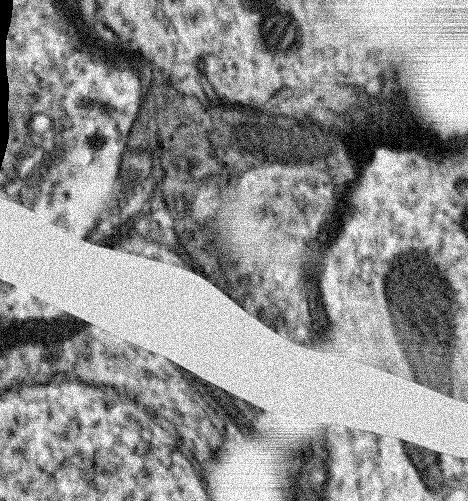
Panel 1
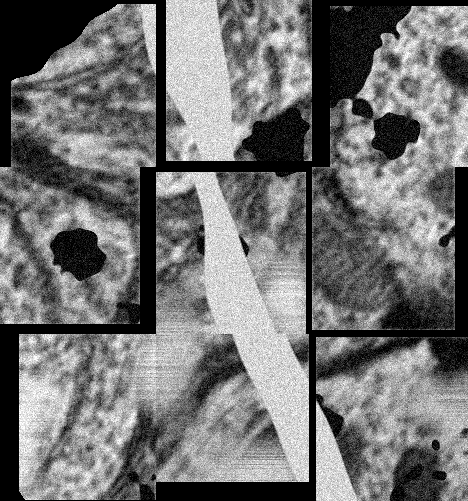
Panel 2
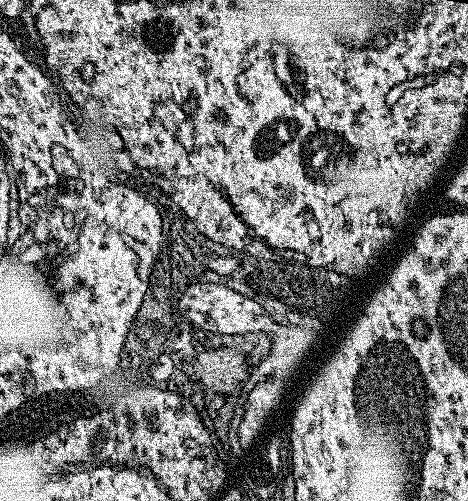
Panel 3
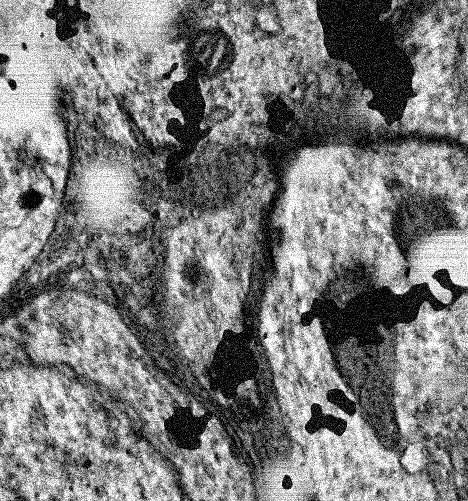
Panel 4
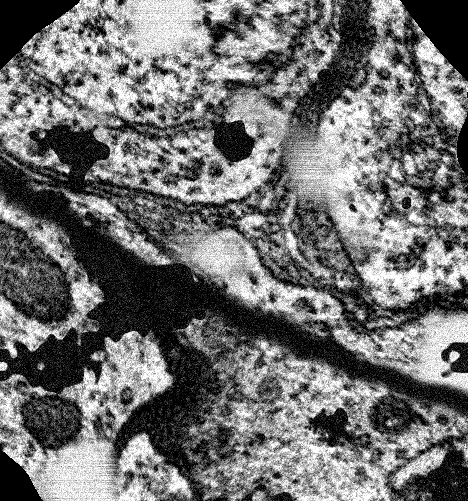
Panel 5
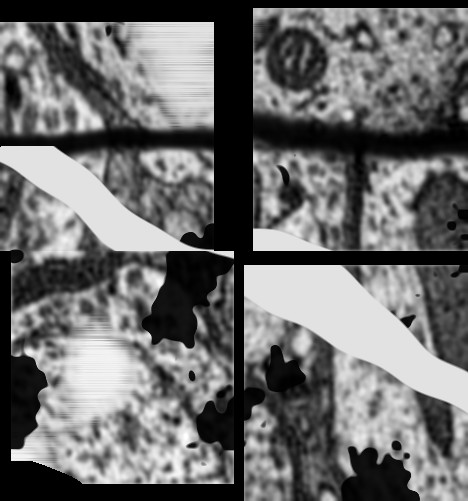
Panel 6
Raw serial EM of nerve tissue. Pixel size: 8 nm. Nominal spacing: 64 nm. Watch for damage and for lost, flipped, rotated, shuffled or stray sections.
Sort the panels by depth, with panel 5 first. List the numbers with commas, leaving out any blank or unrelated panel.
5, 2, 1, 4, 6, 3

